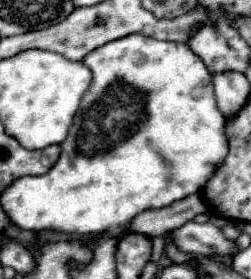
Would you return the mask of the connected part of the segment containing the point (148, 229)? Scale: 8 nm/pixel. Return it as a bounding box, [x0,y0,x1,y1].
[130,193,208,237]

